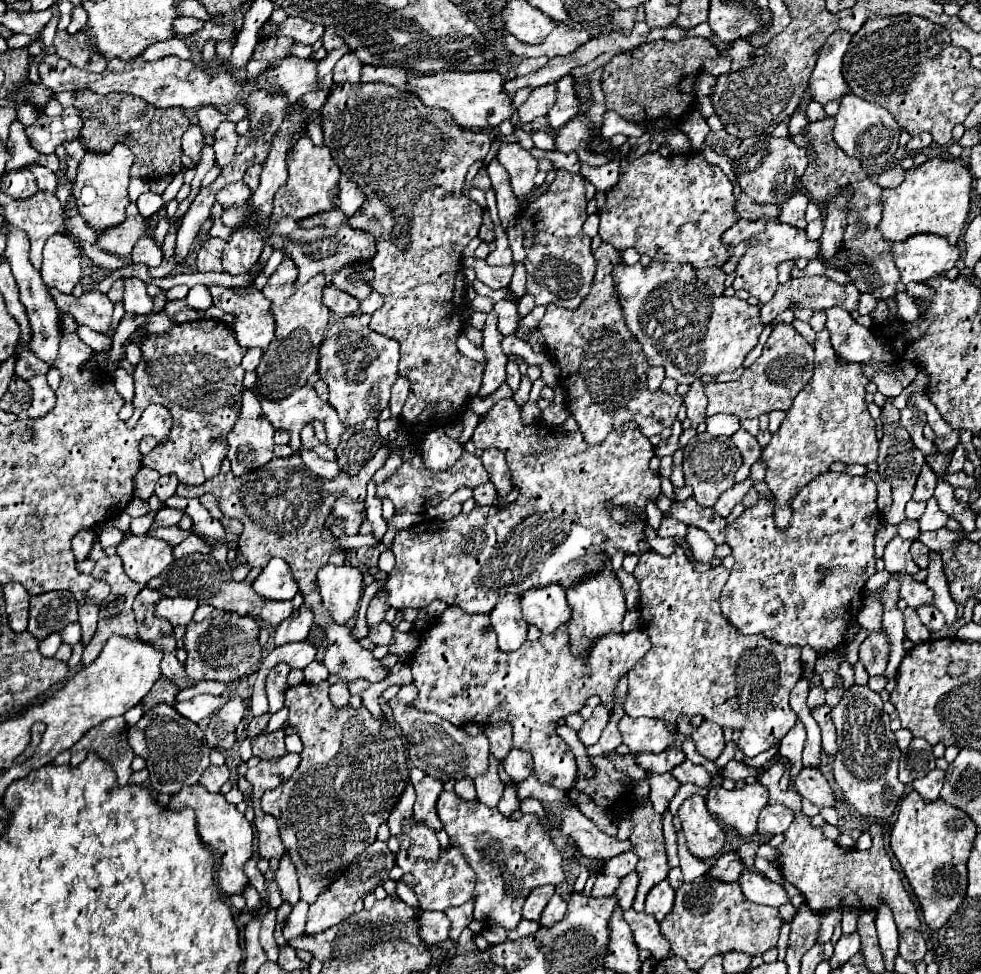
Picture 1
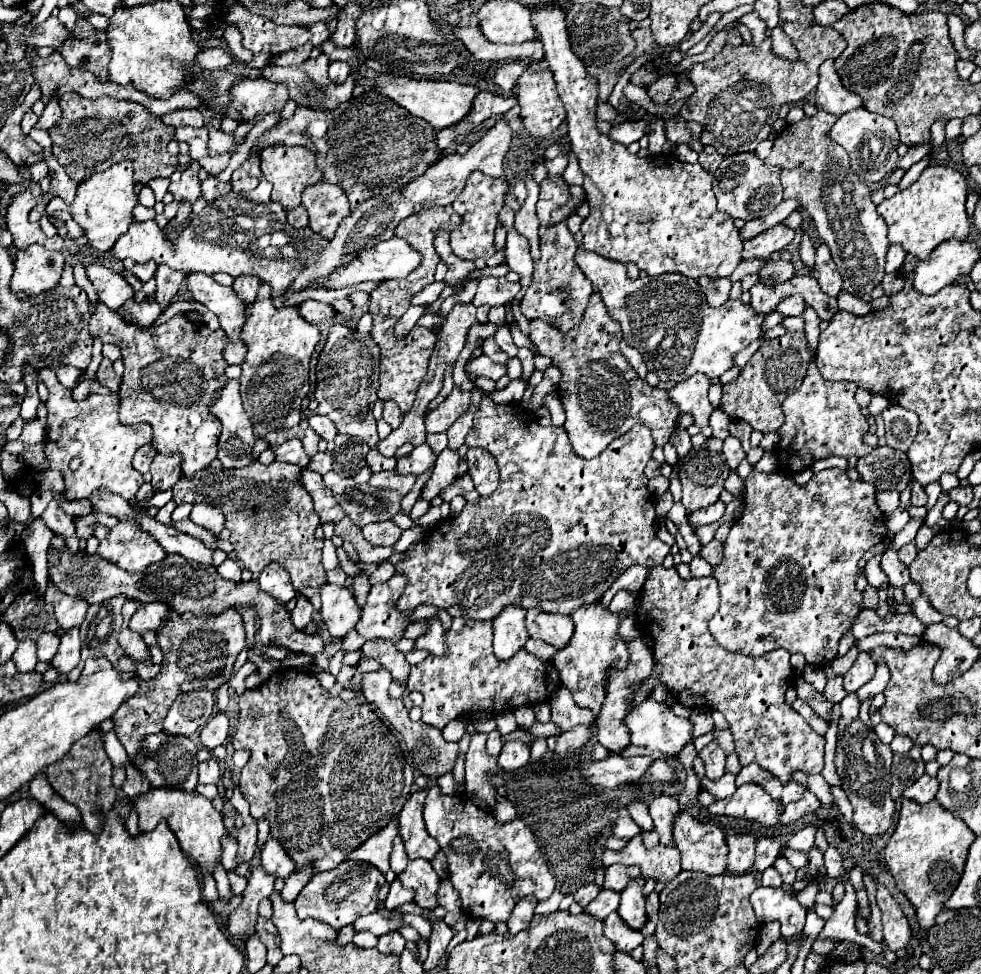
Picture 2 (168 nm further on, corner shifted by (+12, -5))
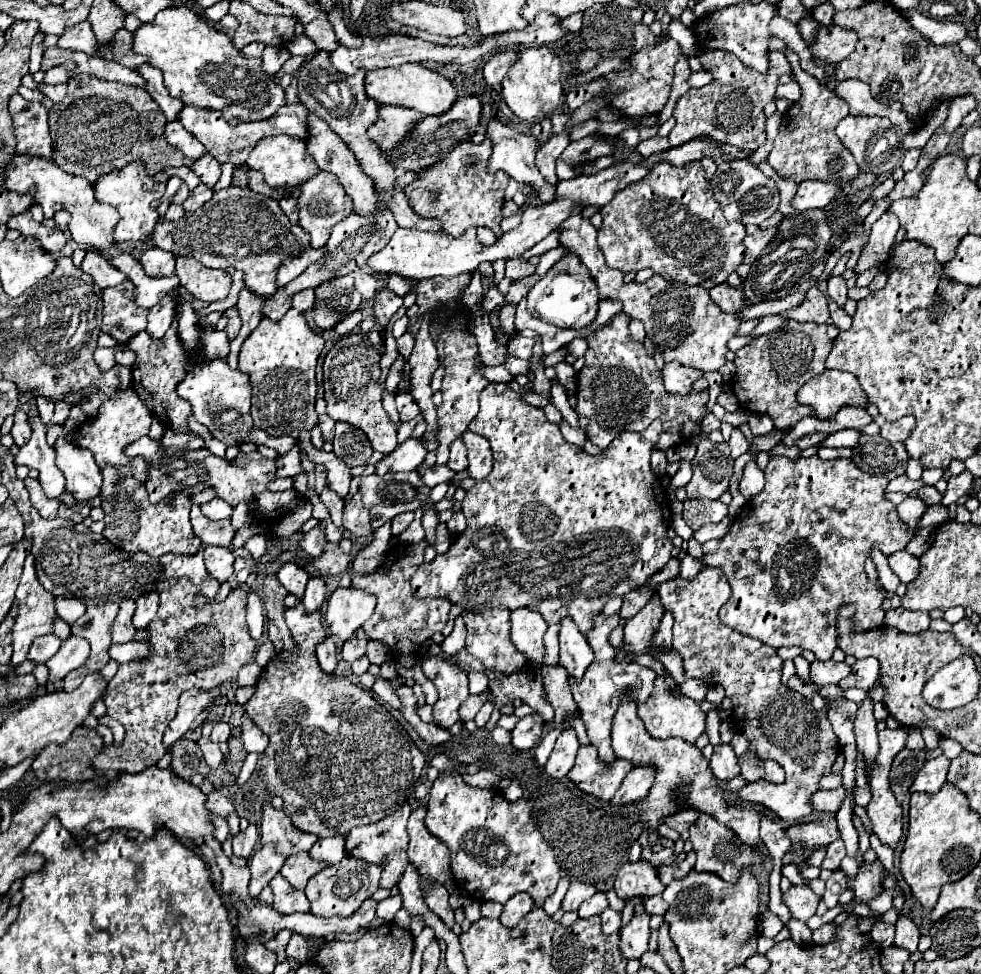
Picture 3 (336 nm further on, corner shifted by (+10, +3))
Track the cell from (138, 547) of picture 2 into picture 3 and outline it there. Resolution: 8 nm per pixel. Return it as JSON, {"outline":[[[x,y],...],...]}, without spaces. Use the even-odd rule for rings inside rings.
{"outline":[[[106,465],[100,467],[102,473],[102,509],[104,509],[104,537],[114,543],[122,551],[144,551],[150,557],[160,557],[166,553],[182,553],[182,555],[194,555],[198,553],[202,541],[194,535],[190,525],[190,495],[188,493],[174,493],[168,499],[162,499],[158,505],[148,501],[148,491],[144,483],[128,483],[132,479],[130,467],[116,467],[116,477],[110,477],[106,471]]]}

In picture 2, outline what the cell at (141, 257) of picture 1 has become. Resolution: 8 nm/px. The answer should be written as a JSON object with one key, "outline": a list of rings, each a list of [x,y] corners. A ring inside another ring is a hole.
{"outline":[[[126,259],[124,261],[124,265],[126,265],[126,269],[128,271],[132,271],[142,283],[146,283],[154,273],[156,273],[156,263],[154,261],[146,261],[146,263],[136,263],[136,261],[132,261],[132,259]]]}

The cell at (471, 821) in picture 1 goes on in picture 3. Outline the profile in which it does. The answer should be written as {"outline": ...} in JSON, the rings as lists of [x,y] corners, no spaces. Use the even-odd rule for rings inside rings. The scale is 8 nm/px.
{"outline":[[[458,771],[440,773],[440,777],[432,783],[432,789],[428,793],[428,803],[426,803],[426,829],[442,843],[448,845],[450,859],[452,859],[452,877],[460,877],[458,885],[468,895],[480,901],[506,903],[512,895],[524,891],[532,895],[532,901],[538,907],[542,907],[544,901],[556,891],[556,885],[562,877],[554,851],[538,831],[526,801],[518,799],[510,803],[500,795],[498,789],[470,787],[462,781],[462,775]]]}

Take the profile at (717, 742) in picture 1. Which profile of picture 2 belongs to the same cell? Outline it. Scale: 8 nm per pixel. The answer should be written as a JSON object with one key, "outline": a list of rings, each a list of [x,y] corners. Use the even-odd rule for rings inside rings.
{"outline":[[[708,743],[702,751],[698,751],[698,757],[704,761],[704,767],[706,767],[706,777],[716,781],[724,775],[724,761],[726,761],[726,755],[724,751],[720,749],[718,743]]]}

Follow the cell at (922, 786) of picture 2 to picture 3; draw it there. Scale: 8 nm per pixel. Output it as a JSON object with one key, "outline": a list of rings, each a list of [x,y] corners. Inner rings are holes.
{"outline":[[[940,755],[932,761],[926,761],[924,767],[920,769],[920,773],[916,775],[914,783],[912,783],[912,793],[938,793],[940,787],[946,783],[946,773],[948,773],[950,761],[946,755]]]}

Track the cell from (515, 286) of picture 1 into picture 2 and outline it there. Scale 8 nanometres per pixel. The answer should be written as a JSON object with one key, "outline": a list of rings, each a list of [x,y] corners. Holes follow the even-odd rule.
{"outline":[[[512,321],[512,325],[510,325],[510,331],[512,331],[512,337],[514,337],[514,343],[518,345],[518,347],[528,347],[532,353],[536,353],[536,347],[530,343],[530,339],[520,331],[520,327],[518,327],[518,323],[516,321]]]}

